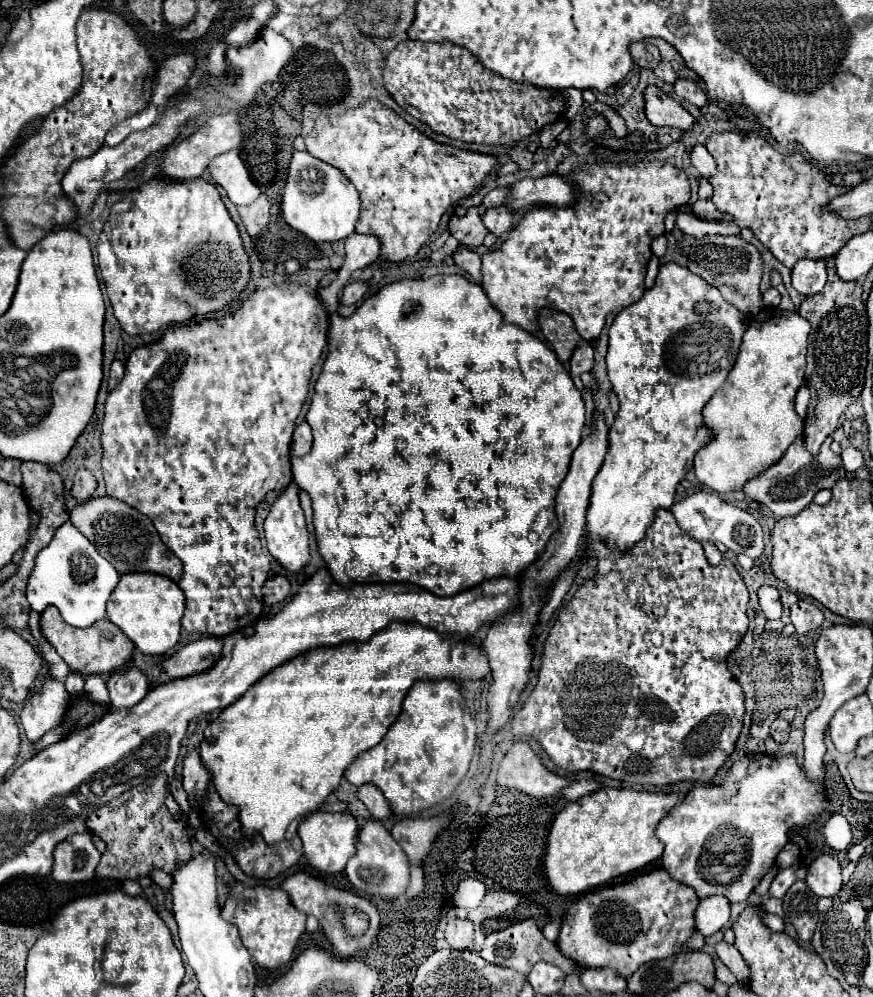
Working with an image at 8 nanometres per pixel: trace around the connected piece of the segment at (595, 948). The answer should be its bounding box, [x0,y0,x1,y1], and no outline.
[557,868,699,978]

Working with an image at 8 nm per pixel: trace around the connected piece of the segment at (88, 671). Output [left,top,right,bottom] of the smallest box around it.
[39,606,133,676]

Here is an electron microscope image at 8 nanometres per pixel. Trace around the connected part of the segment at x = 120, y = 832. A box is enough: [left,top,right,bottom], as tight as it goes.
[87,780,191,880]

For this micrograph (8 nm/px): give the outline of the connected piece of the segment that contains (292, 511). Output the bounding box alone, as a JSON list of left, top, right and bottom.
[265,482,311,572]

